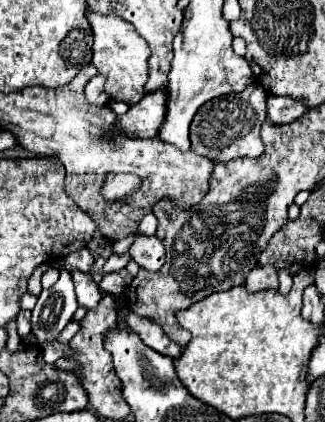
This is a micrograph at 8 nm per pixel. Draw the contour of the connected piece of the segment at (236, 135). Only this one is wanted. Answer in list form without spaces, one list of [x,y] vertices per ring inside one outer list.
[[[260,83],[248,85],[244,93],[234,93],[232,97],[216,97],[216,101],[208,101],[208,105],[202,105],[200,113],[196,113],[192,121],[192,151],[216,163],[236,157],[260,157],[260,153],[264,151],[264,143],[260,139],[260,125],[266,119],[264,109],[266,93]]]

